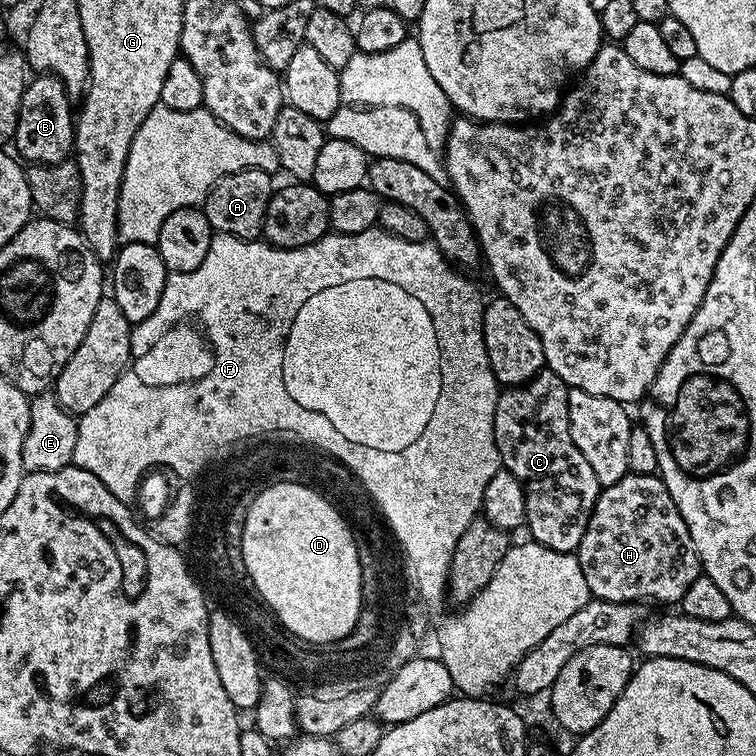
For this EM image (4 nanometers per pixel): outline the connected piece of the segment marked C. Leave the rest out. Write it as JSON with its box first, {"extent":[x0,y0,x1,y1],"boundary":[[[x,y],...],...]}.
{"extent":[494,366,602,553],"boundary":[[[547,366],[538,374],[534,374],[534,378],[530,378],[525,384],[505,387],[496,398],[496,409],[494,410],[494,438],[496,439],[496,449],[500,451],[500,462],[503,471],[514,474],[514,478],[518,478],[518,482],[524,488],[524,497],[526,498],[526,532],[532,535],[529,537],[531,537],[535,543],[542,545],[544,548],[554,550],[555,552],[575,553],[582,542],[582,534],[586,534],[586,526],[590,522],[590,514],[594,510],[602,486],[598,482],[598,478],[594,478],[594,470],[590,470],[590,462],[586,462],[586,458],[582,458],[578,446],[574,446],[574,438],[570,434],[568,389],[568,385],[562,382],[562,378],[558,378],[558,374],[551,372]]]}

